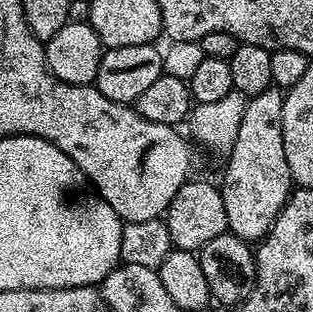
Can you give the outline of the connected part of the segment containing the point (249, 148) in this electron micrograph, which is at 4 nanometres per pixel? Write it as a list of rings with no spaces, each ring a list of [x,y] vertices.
[[[271,88],[260,92],[255,98],[249,99],[244,108],[244,121],[236,135],[236,144],[232,144],[232,152],[225,159],[226,171],[222,174],[220,189],[224,200],[224,216],[229,233],[240,236],[251,244],[261,242],[278,214],[284,208],[292,193],[292,179],[288,168],[288,156],[284,156],[284,116],[282,115],[283,91]]]

